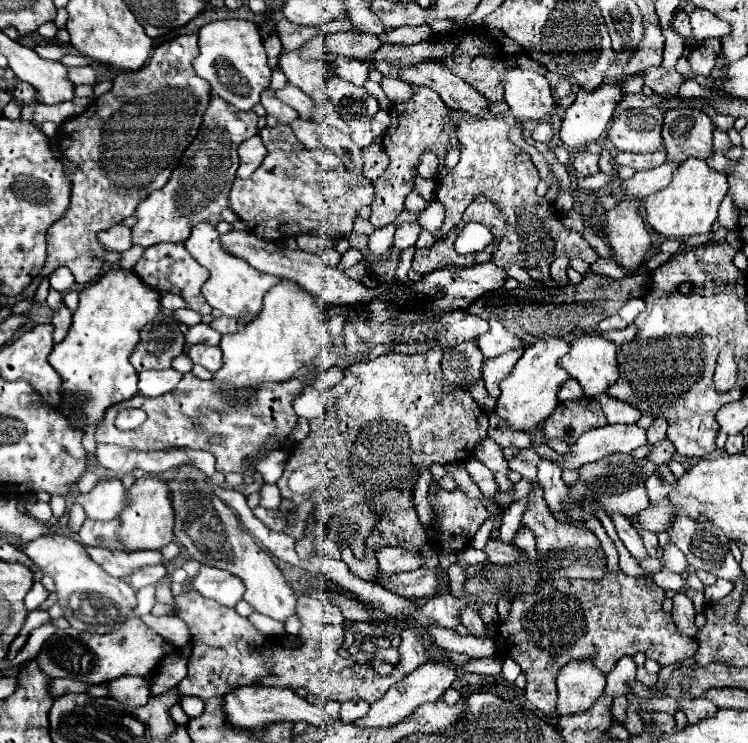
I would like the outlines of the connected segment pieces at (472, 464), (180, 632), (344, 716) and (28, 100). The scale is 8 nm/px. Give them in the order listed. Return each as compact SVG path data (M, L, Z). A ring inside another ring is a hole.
M474 457L468 459L466 461L466 471L472 477L472 481L476 481L476 485L480 487L480 491L484 495L494 495L496 493L496 481L494 481L492 471L486 465L482 465L478 459L474 459Z
M140 615L140 619L156 633L160 633L166 641L170 641L176 647L184 647L190 641L190 633L188 633L188 625L176 617L176 615L168 615L168 617L154 617L154 615Z
M352 699L352 701L346 701L346 703L342 705L340 719L342 719L344 723L354 723L356 719L364 717L364 715L368 713L368 709L370 709L370 705L368 705L366 701L362 701L362 699Z
M18 83L18 87L12 91L12 95L18 97L18 99L22 99L26 105L32 105L32 103L38 101L38 93L28 83Z

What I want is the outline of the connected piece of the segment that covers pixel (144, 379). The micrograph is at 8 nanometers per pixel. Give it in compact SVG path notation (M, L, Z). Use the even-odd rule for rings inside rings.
M173 368L148 370L139 373L138 389L143 395L156 397L172 391L183 374Z

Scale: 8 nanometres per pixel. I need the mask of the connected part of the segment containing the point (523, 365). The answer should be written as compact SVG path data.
M564 339L536 341L534 345L526 347L524 355L518 359L512 373L506 379L502 379L502 383L500 383L502 395L496 401L494 413L500 415L512 431L532 431L542 421L546 421L546 417L556 409L556 405L558 405L556 393L562 387L562 383L570 377L560 367L558 361L568 351L570 351L570 345Z

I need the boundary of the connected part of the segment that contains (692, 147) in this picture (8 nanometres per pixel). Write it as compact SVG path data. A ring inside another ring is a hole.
M670 109L664 115L662 139L666 161L682 163L688 157L708 159L712 155L714 123L696 109Z

